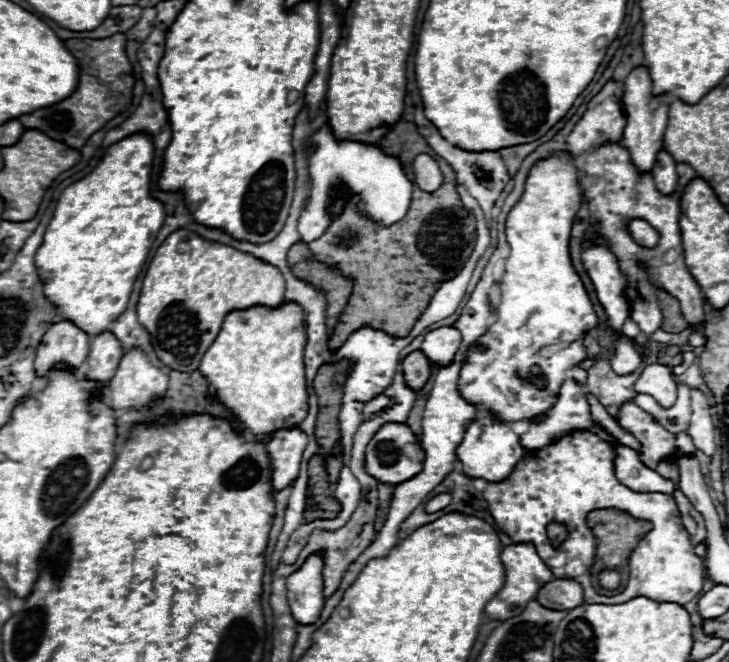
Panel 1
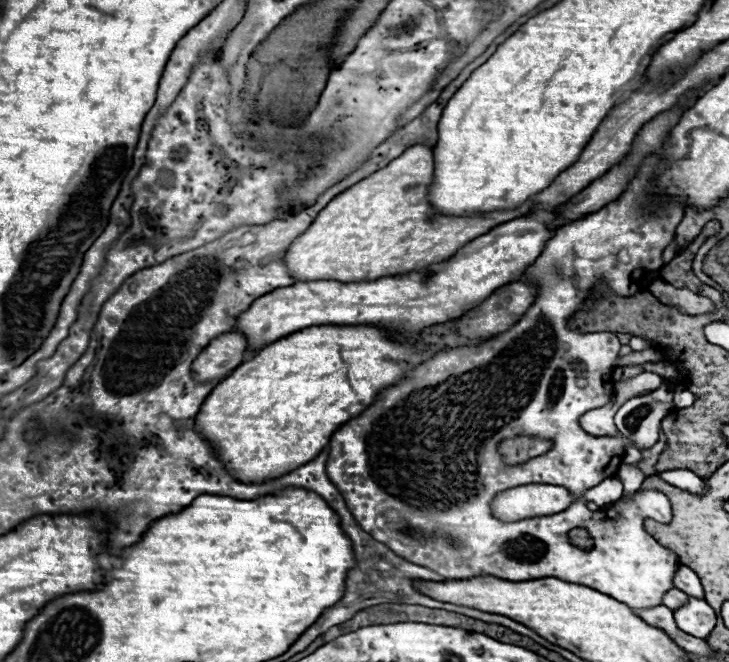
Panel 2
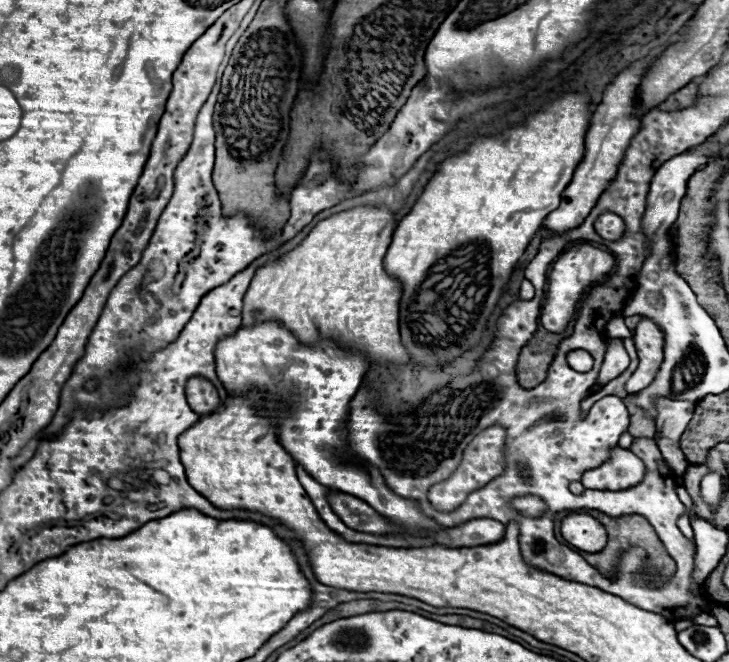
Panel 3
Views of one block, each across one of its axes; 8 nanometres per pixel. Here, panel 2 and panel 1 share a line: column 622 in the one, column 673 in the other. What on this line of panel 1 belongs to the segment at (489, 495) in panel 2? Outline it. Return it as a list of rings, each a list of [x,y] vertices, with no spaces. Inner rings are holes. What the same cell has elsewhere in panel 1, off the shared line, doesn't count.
[[[602,144],[602,148],[590,150],[584,156],[584,174],[590,176],[582,176],[582,188],[586,190],[586,200],[588,200],[588,212],[592,218],[592,226],[586,232],[586,244],[584,248],[590,246],[592,240],[592,228],[594,224],[600,226],[602,236],[610,242],[612,252],[616,254],[622,272],[626,274],[628,286],[626,286],[626,296],[632,308],[632,320],[640,326],[640,334],[636,336],[638,344],[648,344],[650,342],[650,334],[660,328],[662,324],[662,314],[660,314],[660,304],[656,298],[658,290],[664,290],[668,294],[672,294],[674,298],[678,298],[680,308],[682,308],[682,316],[686,318],[688,324],[698,324],[704,320],[704,302],[702,302],[702,292],[700,286],[696,284],[696,280],[692,278],[692,274],[688,272],[686,264],[684,264],[684,252],[682,252],[682,240],[680,240],[680,226],[678,226],[678,218],[680,218],[680,198],[682,192],[686,188],[686,184],[696,178],[694,168],[690,168],[688,164],[678,164],[678,190],[674,192],[674,196],[662,196],[656,186],[654,186],[654,178],[650,172],[640,174],[638,168],[632,164],[632,158],[628,154],[628,150],[620,144]],[[596,176],[598,182],[592,186],[590,178]],[[640,218],[646,220],[652,228],[658,230],[660,234],[660,242],[656,248],[642,248],[634,242],[634,238],[628,232],[628,222]],[[624,402],[624,408],[618,414],[622,428],[632,432],[642,444],[642,462],[648,468],[656,468],[662,458],[676,454],[676,438],[658,426],[646,412],[642,412],[634,402]],[[582,430],[562,436],[556,444],[528,452],[504,482],[488,482],[484,492],[488,510],[496,526],[512,540],[512,544],[534,544],[538,556],[542,556],[542,562],[554,572],[554,576],[578,580],[586,604],[622,604],[646,596],[656,602],[676,602],[684,606],[700,594],[706,572],[704,562],[694,554],[694,546],[688,540],[676,502],[668,494],[636,494],[628,486],[622,486],[614,474],[614,458],[616,446],[592,432]],[[596,468],[598,476],[606,478],[598,478]],[[598,508],[624,510],[634,518],[650,520],[654,524],[630,556],[630,580],[626,582],[624,592],[612,598],[596,594],[588,572],[597,542],[586,524],[586,516]],[[550,522],[560,522],[570,532],[560,548],[552,548],[546,538],[546,524]]]

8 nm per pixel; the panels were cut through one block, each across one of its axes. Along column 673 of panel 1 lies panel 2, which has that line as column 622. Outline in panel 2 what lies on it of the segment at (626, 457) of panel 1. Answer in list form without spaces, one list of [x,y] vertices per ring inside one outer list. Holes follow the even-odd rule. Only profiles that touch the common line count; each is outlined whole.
[[[606,478],[598,486],[588,490],[584,494],[584,500],[586,502],[596,502],[600,508],[604,508],[604,506],[620,500],[622,492],[624,492],[624,486],[622,486],[620,478]]]

